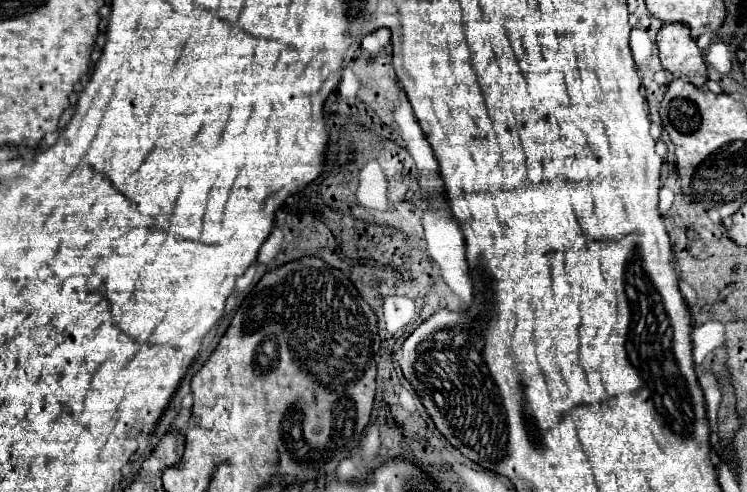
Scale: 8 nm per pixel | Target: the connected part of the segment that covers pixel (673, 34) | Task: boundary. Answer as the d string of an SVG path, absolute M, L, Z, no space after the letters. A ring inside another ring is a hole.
M663 24L655 42L659 48L661 66L665 70L673 76L687 78L699 88L707 82L705 60L685 24Z

